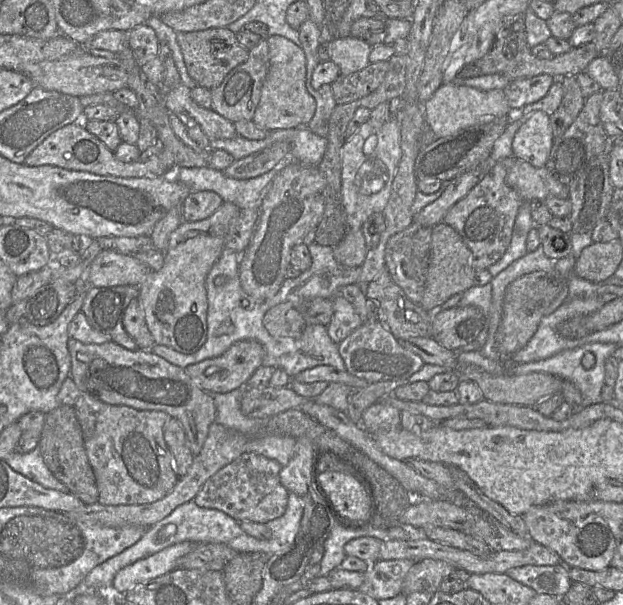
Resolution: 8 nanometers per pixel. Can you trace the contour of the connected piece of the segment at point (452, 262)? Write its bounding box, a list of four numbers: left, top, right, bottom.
[420,221,475,311]

